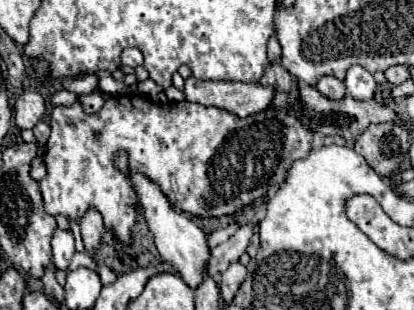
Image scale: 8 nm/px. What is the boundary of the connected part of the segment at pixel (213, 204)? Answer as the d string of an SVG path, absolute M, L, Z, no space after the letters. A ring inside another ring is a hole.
M276 58L266 66L264 76L258 80L262 86L274 88L272 104L256 114L240 118L216 106L202 106L192 102L166 102L154 104L150 98L142 94L122 94L122 96L108 96L104 94L104 106L96 114L86 114L80 102L72 106L58 106L50 112L50 138L46 142L44 166L46 176L38 182L44 210L50 216L64 214L70 220L82 220L82 216L94 208L102 214L106 230L114 232L116 242L126 248L132 244L132 228L138 220L136 208L140 208L134 186L130 182L130 174L142 174L154 184L160 186L168 202L192 216L202 218L220 218L230 216L246 208L248 204L260 200L270 190L276 190L280 182L284 182L286 172L290 166L306 158L312 150L312 130L308 128L308 112L300 106L298 82L292 74L282 66L282 60ZM306 114L306 124L300 118ZM124 152L128 156L128 172L116 168L116 154Z

